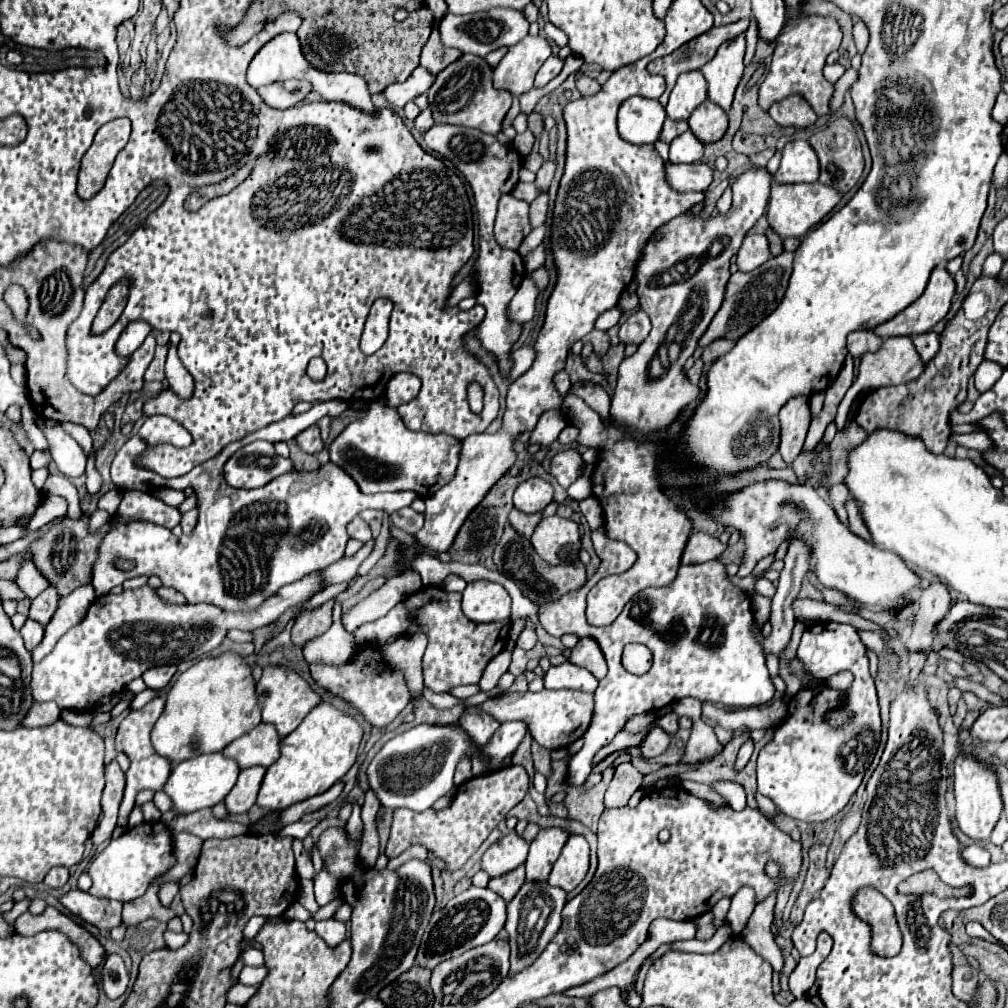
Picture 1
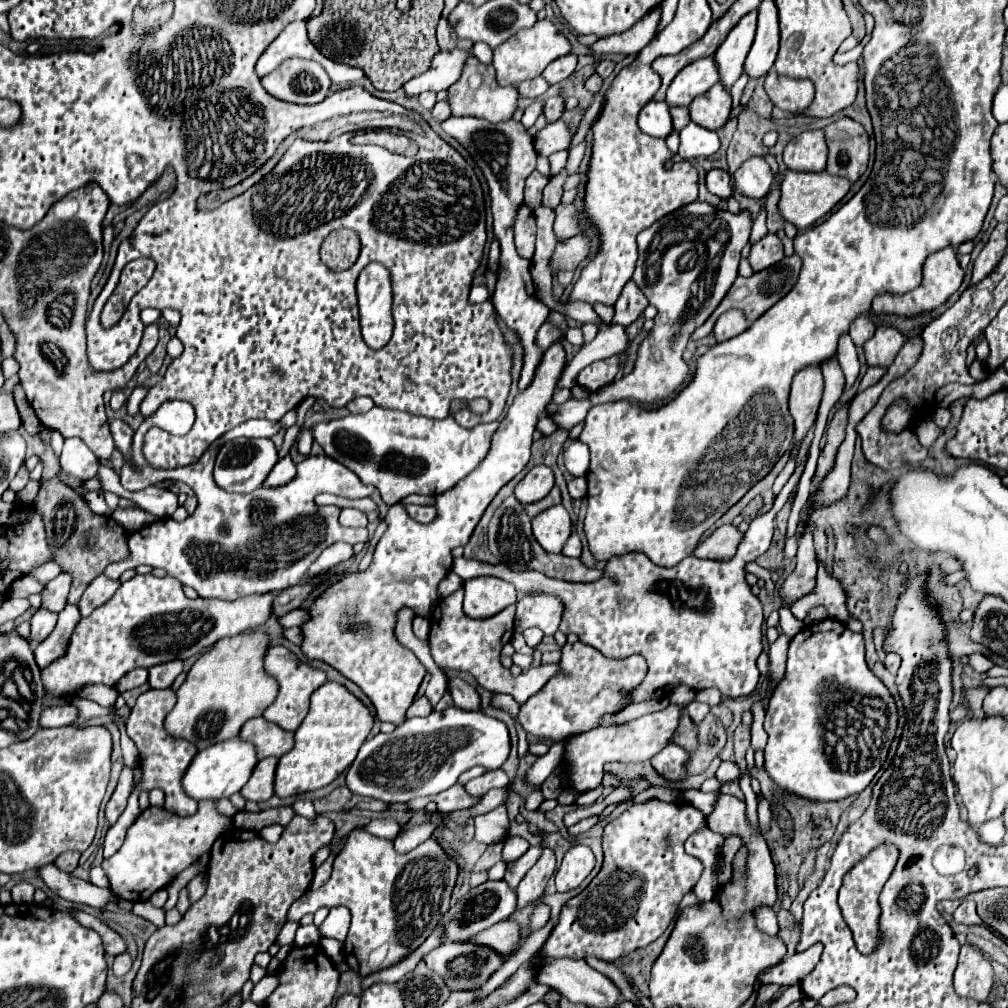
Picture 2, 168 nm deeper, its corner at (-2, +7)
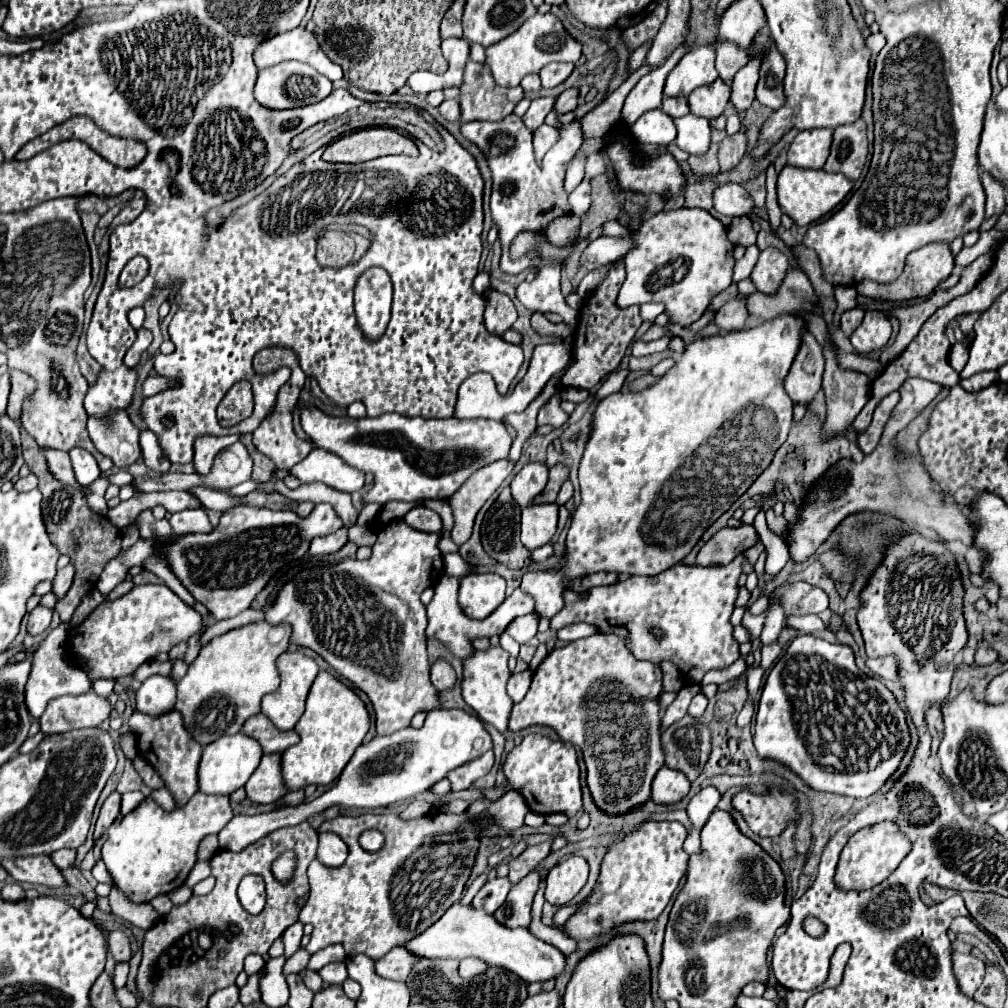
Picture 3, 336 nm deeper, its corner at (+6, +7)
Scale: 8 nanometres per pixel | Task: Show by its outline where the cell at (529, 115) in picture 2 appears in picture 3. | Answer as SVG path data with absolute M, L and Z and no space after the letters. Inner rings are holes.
M534 98L528 112L522 116L522 122L526 124L526 128L530 128L534 132L544 122L544 118L552 110L552 106L554 106L554 98Z

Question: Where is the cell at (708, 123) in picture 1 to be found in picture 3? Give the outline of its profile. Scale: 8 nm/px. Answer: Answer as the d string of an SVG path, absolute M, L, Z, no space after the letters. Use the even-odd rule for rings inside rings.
M720 78L714 80L708 86L700 86L696 88L690 96L688 96L688 104L690 104L690 112L694 116L706 118L706 120L714 120L718 118L726 104L730 100L730 86L726 86Z

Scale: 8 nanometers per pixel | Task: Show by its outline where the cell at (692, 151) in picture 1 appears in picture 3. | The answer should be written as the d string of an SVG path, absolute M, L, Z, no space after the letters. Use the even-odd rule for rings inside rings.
M686 114L682 118L674 120L678 136L676 144L680 150L688 152L690 156L706 154L710 150L710 124L704 118L698 118L694 114Z

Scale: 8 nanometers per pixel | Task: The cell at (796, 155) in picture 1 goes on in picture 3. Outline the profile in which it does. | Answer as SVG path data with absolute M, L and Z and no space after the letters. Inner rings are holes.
M800 130L786 152L786 162L796 168L822 168L830 154L832 130Z

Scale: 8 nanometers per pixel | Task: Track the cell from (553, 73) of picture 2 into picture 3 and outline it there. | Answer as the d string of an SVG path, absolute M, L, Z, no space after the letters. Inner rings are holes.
M552 62L552 64L548 64L548 66L544 66L542 70L540 70L540 80L542 80L542 86L544 88L554 88L554 86L558 86L560 82L564 82L570 74L572 74L572 70L574 70L574 64L560 64L560 62Z

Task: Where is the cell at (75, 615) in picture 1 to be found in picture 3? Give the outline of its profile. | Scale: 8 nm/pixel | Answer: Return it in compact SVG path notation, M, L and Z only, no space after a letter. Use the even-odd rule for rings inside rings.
M60 622L60 624L40 642L40 646L36 648L36 652L32 654L32 672L30 672L30 678L28 678L28 684L26 684L26 706L28 706L28 710L30 710L30 716L34 716L34 718L38 718L38 716L44 712L46 704L48 704L52 698L66 696L66 694L78 696L78 694L84 694L84 692L92 690L90 678L88 678L80 668L76 668L76 666L68 660L68 654L66 654L66 648L64 648L68 628L70 628L68 622Z

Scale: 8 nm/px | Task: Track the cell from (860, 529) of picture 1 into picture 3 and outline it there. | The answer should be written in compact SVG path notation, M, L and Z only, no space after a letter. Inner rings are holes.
M971 547L965 554L965 560L971 573L980 574L982 572L984 552L980 552L977 548Z

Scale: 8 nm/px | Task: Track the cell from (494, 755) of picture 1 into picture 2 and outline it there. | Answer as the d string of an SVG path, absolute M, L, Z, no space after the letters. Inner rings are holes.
M450 706L442 712L434 710L424 718L410 718L404 724L396 726L390 734L376 734L374 738L366 740L348 768L346 786L352 794L368 796L384 802L408 802L420 796L432 796L444 792L452 784L456 784L458 776L474 766L482 766L486 770L498 770L510 754L510 736L504 722L490 718L482 712L468 712L456 706Z

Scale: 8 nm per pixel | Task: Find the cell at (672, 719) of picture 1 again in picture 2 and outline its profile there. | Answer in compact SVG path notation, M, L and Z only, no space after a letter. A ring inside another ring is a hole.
M686 712L680 718L680 724L674 732L674 744L682 746L688 754L692 754L698 748L698 726L692 722L692 718Z

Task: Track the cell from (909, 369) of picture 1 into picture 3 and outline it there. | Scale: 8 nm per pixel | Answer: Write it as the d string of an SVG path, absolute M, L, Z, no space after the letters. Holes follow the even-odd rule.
M866 312L864 322L850 336L850 342L856 352L868 354L874 350L882 350L890 340L890 322L880 312Z

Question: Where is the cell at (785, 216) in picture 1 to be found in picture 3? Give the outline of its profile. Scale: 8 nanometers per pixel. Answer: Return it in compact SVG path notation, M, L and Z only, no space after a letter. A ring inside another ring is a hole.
M784 166L778 174L778 204L798 226L806 226L834 210L846 194L852 190L852 180L844 174L828 174L824 170L804 170L794 166Z

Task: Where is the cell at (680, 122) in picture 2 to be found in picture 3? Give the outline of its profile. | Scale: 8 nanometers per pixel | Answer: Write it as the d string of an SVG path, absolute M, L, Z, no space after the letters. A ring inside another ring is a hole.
M664 98L660 108L662 108L668 116L672 116L672 118L680 118L680 116L686 116L686 114L690 112L686 98Z

